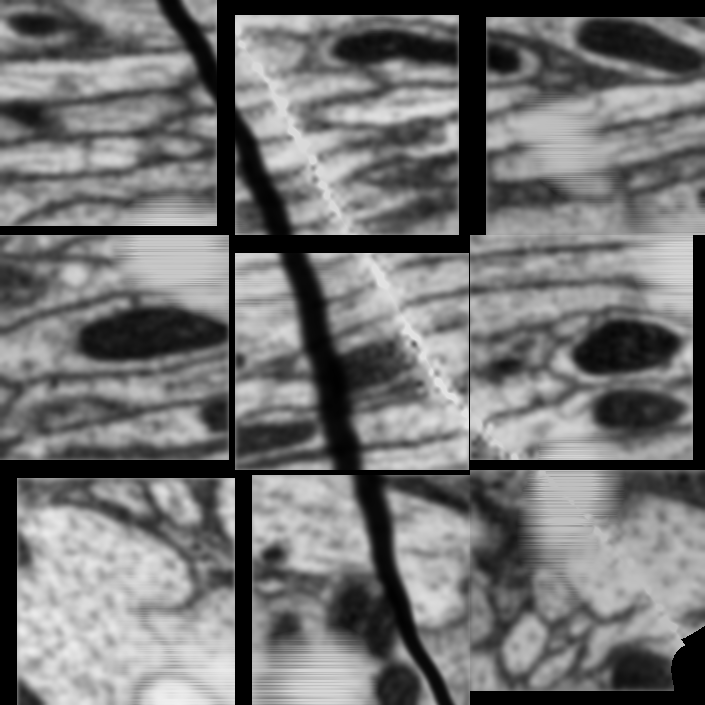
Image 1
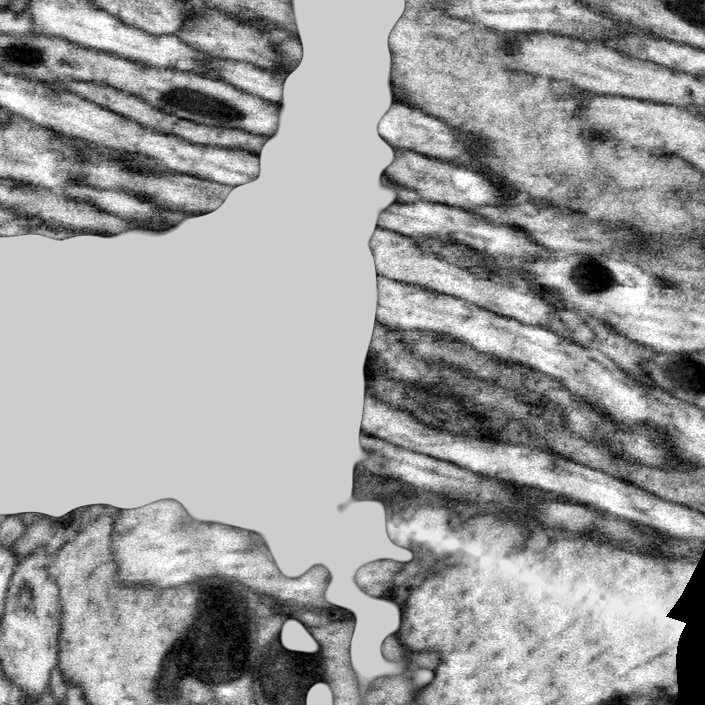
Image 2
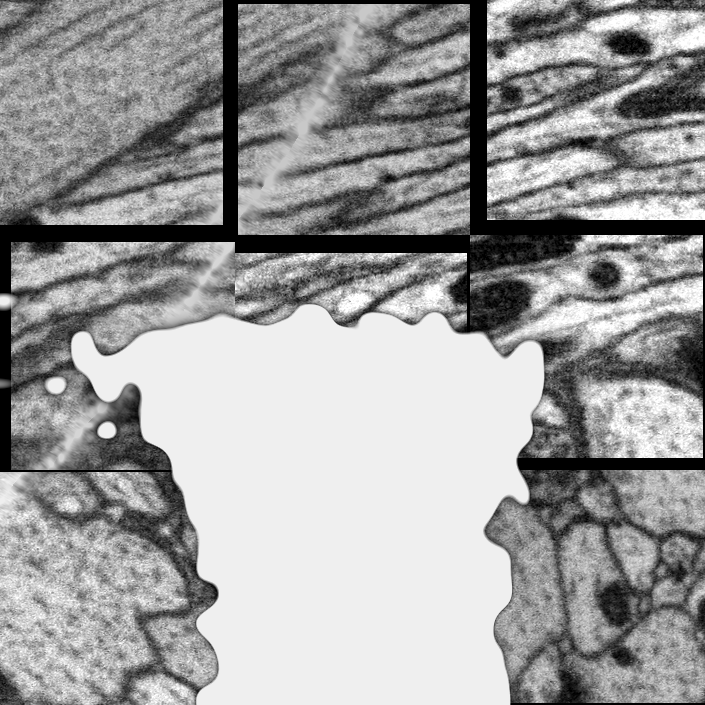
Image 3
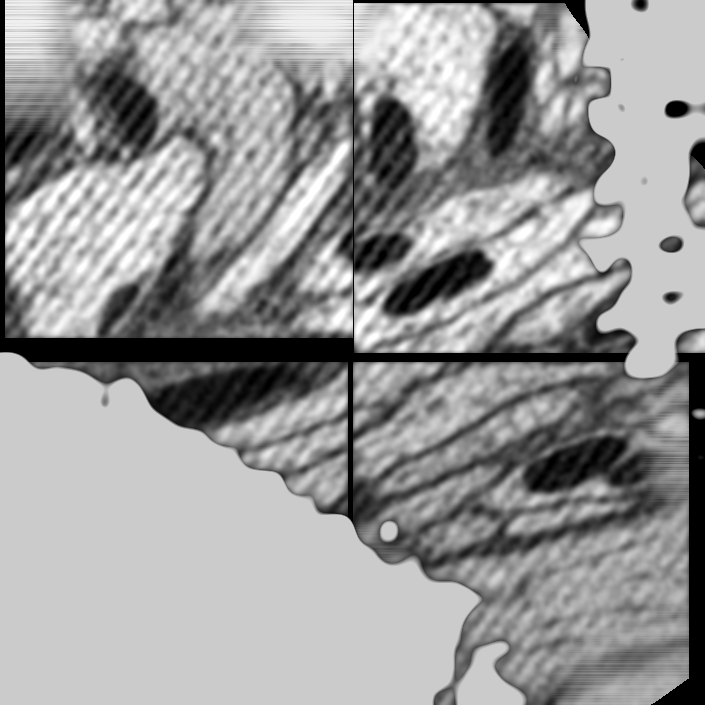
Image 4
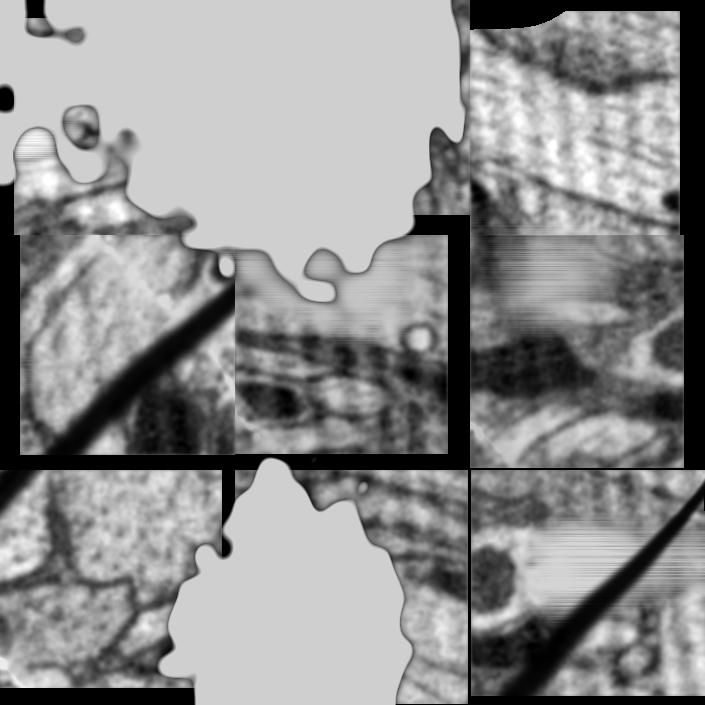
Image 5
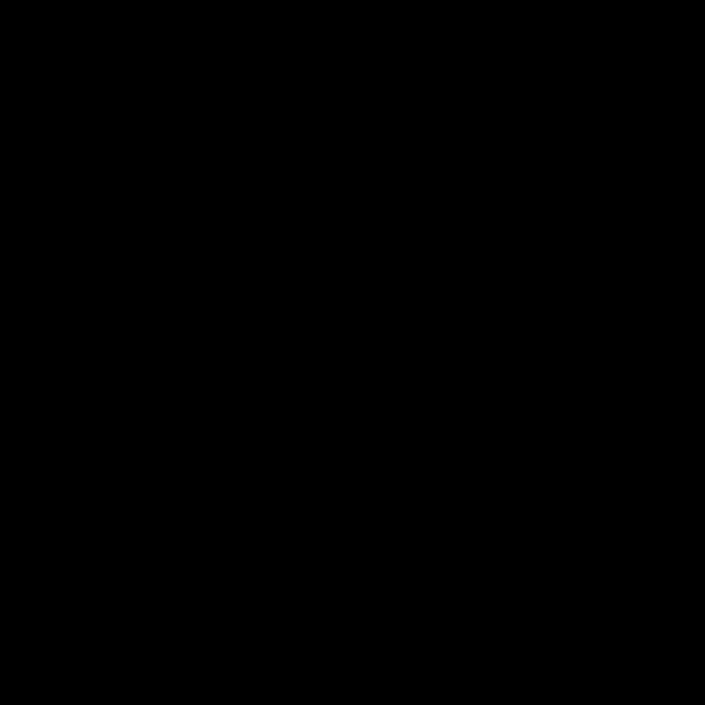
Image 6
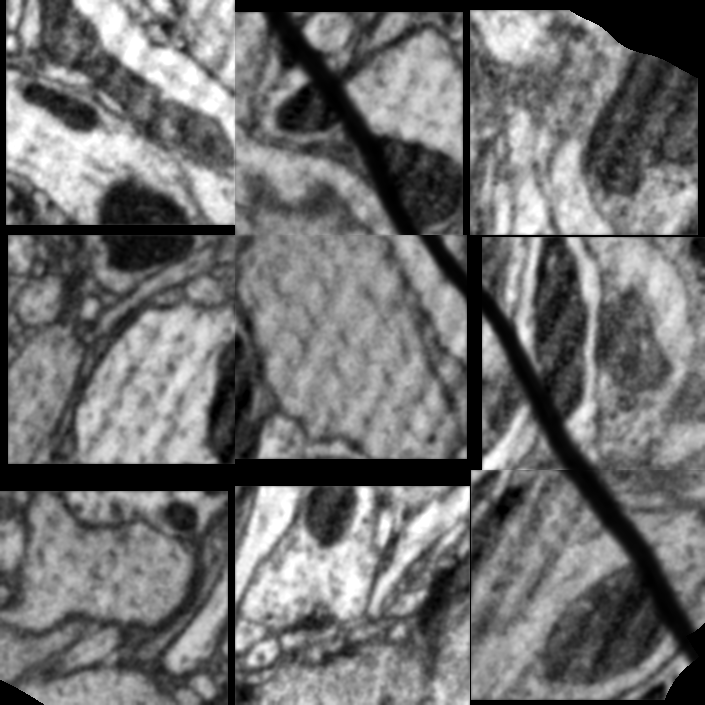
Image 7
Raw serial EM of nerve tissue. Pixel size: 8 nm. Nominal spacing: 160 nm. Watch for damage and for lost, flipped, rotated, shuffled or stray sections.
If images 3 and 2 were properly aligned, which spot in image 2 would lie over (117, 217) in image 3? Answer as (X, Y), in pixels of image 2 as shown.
(496, 264)

